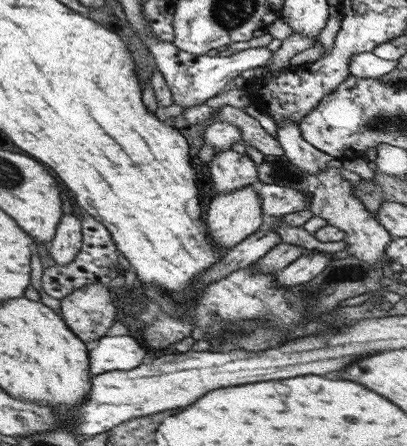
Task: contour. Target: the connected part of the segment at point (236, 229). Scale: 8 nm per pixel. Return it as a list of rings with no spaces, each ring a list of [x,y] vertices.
[[[246,185],[242,190],[234,191],[230,194],[212,197],[206,209],[206,231],[212,247],[224,251],[252,235],[254,231],[263,227],[263,218],[261,215],[260,200],[255,193],[255,186]]]

